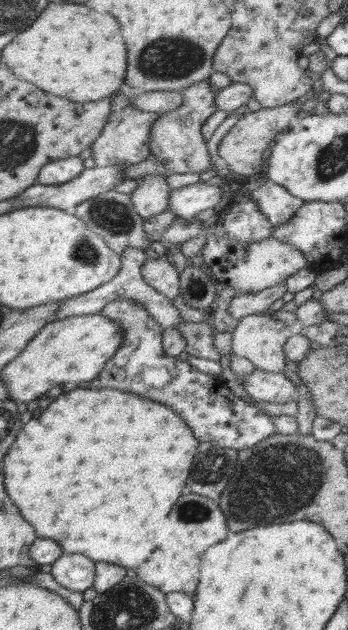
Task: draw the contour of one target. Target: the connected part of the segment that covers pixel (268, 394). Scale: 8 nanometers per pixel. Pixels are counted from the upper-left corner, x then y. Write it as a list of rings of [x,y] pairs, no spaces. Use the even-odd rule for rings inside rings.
[[[261,369],[243,375],[244,389],[251,398],[269,402],[289,402],[295,385],[285,373],[267,372]]]

